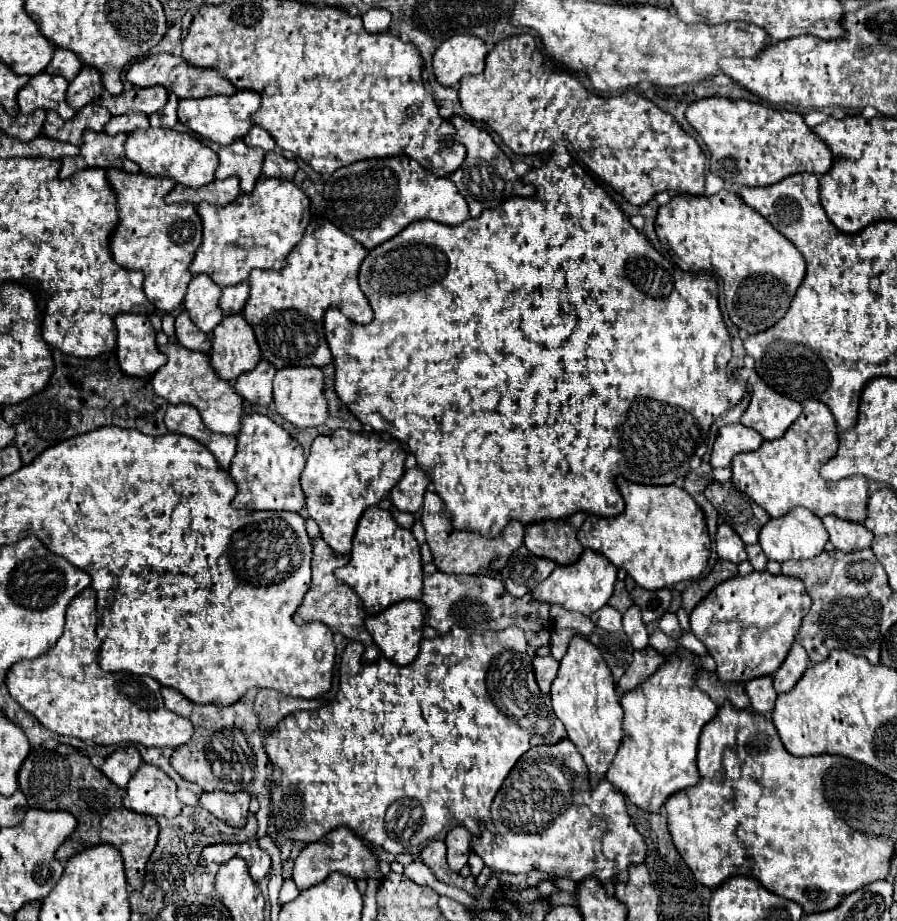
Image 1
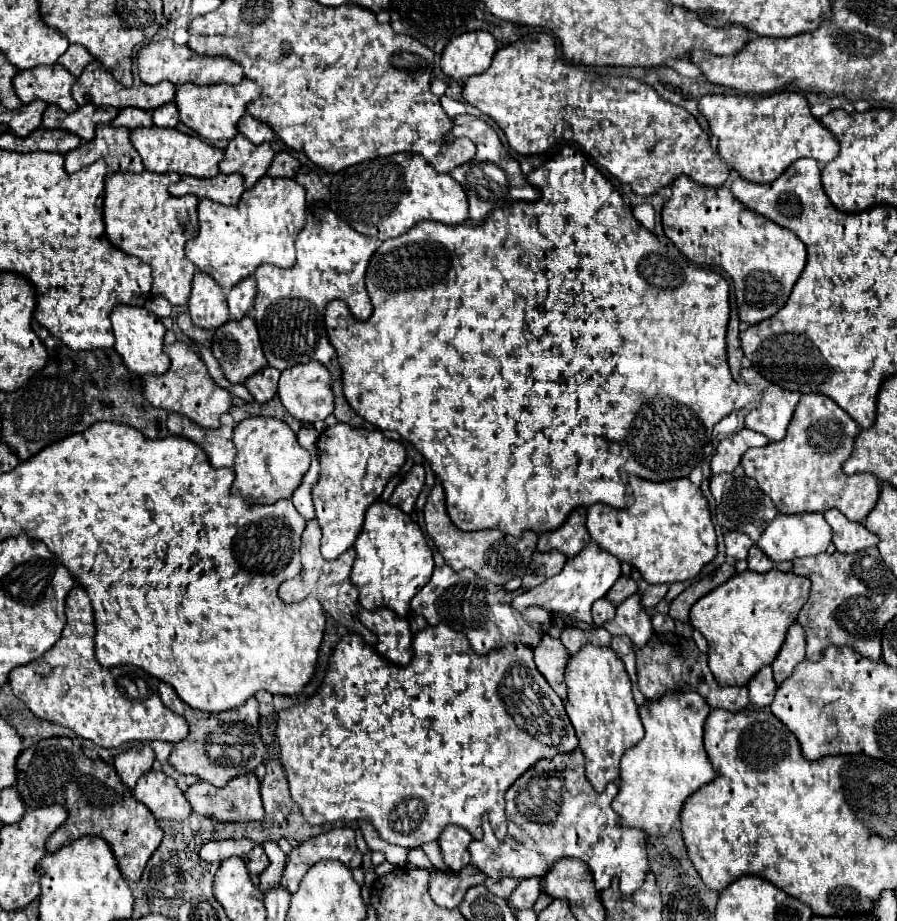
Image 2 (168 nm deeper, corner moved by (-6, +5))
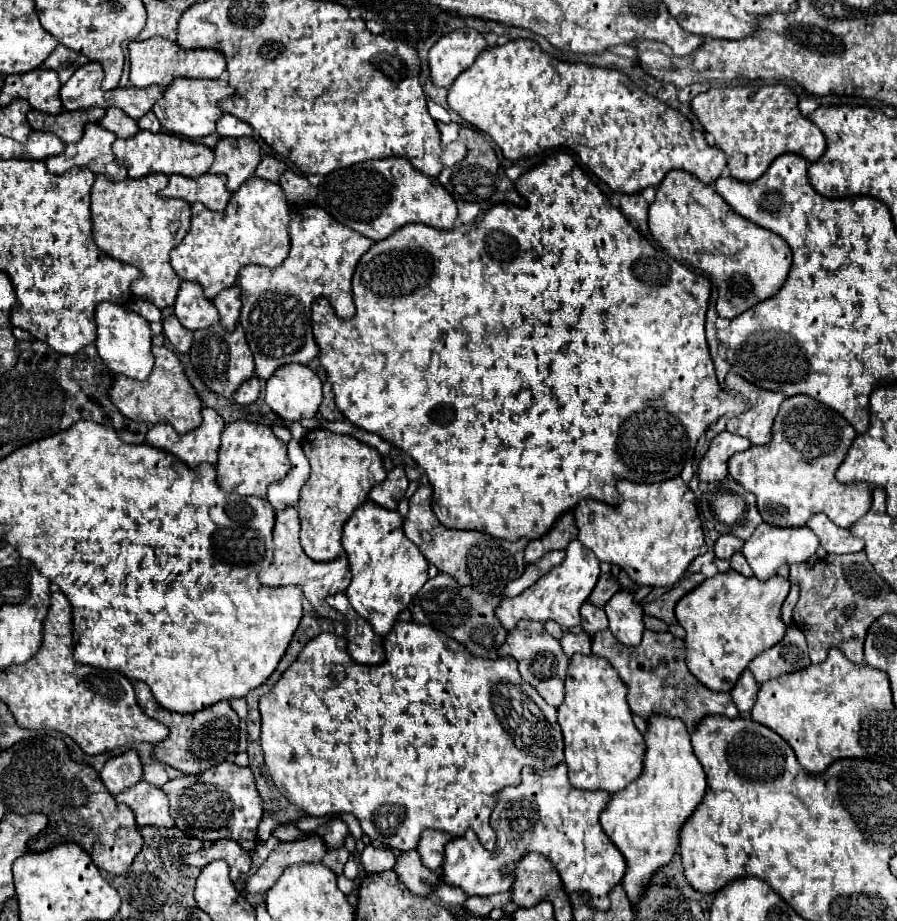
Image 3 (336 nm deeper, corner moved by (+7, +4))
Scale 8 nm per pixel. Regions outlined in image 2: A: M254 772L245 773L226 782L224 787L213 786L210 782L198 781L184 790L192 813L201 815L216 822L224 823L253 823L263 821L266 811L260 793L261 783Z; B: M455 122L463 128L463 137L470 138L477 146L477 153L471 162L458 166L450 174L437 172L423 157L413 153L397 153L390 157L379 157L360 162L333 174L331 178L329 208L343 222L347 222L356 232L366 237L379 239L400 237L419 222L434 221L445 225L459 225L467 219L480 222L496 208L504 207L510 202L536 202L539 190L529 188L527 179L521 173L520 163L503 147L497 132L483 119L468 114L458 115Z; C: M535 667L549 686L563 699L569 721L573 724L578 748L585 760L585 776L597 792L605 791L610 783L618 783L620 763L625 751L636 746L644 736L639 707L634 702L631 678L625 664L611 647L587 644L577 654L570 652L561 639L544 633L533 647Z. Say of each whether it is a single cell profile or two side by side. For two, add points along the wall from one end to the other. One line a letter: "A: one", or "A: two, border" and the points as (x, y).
A: one
B: two, border (450, 174), (462, 187), (467, 198), (467, 215), (469, 218)
C: two, border (572, 655), (565, 667), (564, 673), (567, 686), (565, 701)

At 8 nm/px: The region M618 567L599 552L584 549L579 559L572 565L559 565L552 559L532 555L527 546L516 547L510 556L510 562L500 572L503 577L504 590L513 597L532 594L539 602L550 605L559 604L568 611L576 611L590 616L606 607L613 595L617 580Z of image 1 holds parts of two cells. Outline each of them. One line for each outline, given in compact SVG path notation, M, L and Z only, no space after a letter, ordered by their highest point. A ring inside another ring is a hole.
M522 544L516 547L510 562L500 572L504 590L515 598L532 594L535 587L547 579L557 565L552 559L532 555L527 546Z
M584 549L579 559L572 565L557 565L555 570L532 591L532 596L539 602L550 605L559 604L568 611L576 611L590 616L606 607L613 595L614 585L617 580L618 567L599 552Z

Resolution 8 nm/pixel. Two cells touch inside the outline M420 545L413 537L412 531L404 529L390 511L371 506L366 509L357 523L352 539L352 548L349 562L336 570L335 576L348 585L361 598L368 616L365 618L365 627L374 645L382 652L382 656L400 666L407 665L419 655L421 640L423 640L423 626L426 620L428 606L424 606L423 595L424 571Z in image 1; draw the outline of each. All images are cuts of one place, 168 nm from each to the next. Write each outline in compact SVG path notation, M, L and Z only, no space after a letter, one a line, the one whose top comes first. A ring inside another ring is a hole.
M371 506L357 523L349 562L336 570L335 576L361 598L368 616L379 615L406 600L421 600L424 586L423 558L412 531L404 529L390 511Z
M406 600L395 603L394 606L382 611L379 615L367 616L365 627L374 645L382 652L382 656L400 666L407 665L419 655L421 640L423 640L423 626L426 620L428 606L422 600Z

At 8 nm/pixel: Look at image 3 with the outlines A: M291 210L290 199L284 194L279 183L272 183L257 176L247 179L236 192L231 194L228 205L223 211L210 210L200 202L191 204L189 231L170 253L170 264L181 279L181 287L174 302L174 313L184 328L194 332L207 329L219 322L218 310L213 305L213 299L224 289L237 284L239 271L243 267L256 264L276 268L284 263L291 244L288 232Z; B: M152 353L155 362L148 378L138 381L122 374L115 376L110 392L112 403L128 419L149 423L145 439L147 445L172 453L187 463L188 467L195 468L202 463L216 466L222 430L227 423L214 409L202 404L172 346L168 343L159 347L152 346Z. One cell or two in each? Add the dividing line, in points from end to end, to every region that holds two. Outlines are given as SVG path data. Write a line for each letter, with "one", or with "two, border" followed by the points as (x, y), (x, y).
A: two, border (181, 280), (196, 281), (203, 293), (212, 300)
B: two, border (205, 406), (201, 411), (201, 423), (187, 432), (177, 432), (168, 423), (150, 425)

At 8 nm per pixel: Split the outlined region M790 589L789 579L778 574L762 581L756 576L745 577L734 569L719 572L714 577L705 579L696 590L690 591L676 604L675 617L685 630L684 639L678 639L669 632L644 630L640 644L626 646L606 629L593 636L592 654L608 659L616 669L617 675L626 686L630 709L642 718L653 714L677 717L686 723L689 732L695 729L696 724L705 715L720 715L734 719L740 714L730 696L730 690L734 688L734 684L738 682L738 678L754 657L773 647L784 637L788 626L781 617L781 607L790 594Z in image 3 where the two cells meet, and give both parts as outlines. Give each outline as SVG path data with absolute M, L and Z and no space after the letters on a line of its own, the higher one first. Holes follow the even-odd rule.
M730 569L705 579L680 599L675 617L686 633L683 640L692 675L711 691L730 692L750 661L784 637L788 626L781 617L781 607L790 589L789 579L778 574L762 581Z
M609 629L593 636L592 654L608 659L627 689L627 702L633 713L647 718L653 714L677 717L686 723L689 732L705 715L734 719L739 709L730 692L714 692L703 686L687 667L686 644L669 632L644 630L640 644L626 646Z

